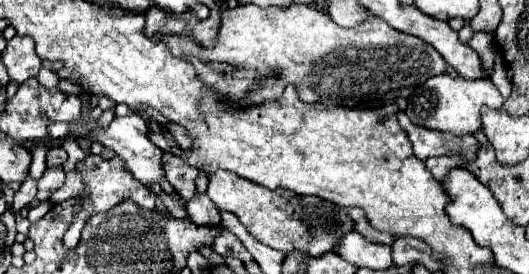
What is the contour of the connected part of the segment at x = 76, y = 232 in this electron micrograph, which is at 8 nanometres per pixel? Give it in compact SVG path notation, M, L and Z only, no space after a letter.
M87 155L83 161L77 163L75 171L79 171L83 175L83 185L85 185L83 189L87 189L87 195L85 197L79 197L81 199L81 209L77 211L71 227L65 233L65 239L63 241L65 241L67 247L75 247L79 243L81 231L83 231L85 223L93 215L107 213L113 207L121 205L123 201L133 201L141 209L153 209L155 207L155 193L149 187L145 187L139 181L135 181L135 177L131 177L131 173L123 169L123 161L119 161L119 157L113 157L113 159L105 161L99 155Z

